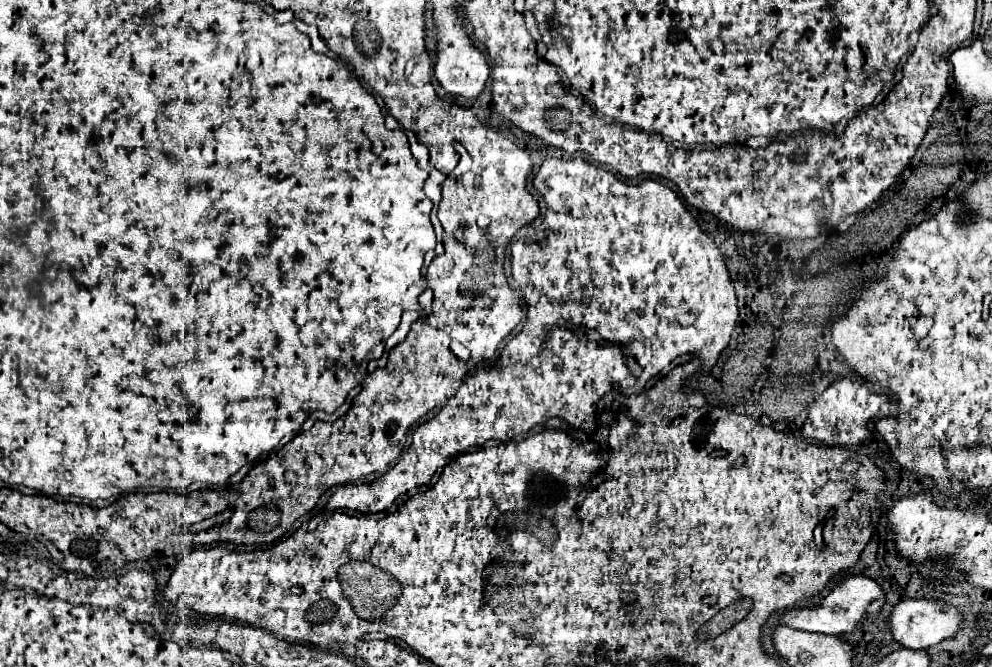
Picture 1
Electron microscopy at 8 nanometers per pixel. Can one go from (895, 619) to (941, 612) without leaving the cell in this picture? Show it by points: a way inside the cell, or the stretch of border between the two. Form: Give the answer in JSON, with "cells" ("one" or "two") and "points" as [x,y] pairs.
{"cells":"one","points":[[900,616]]}

